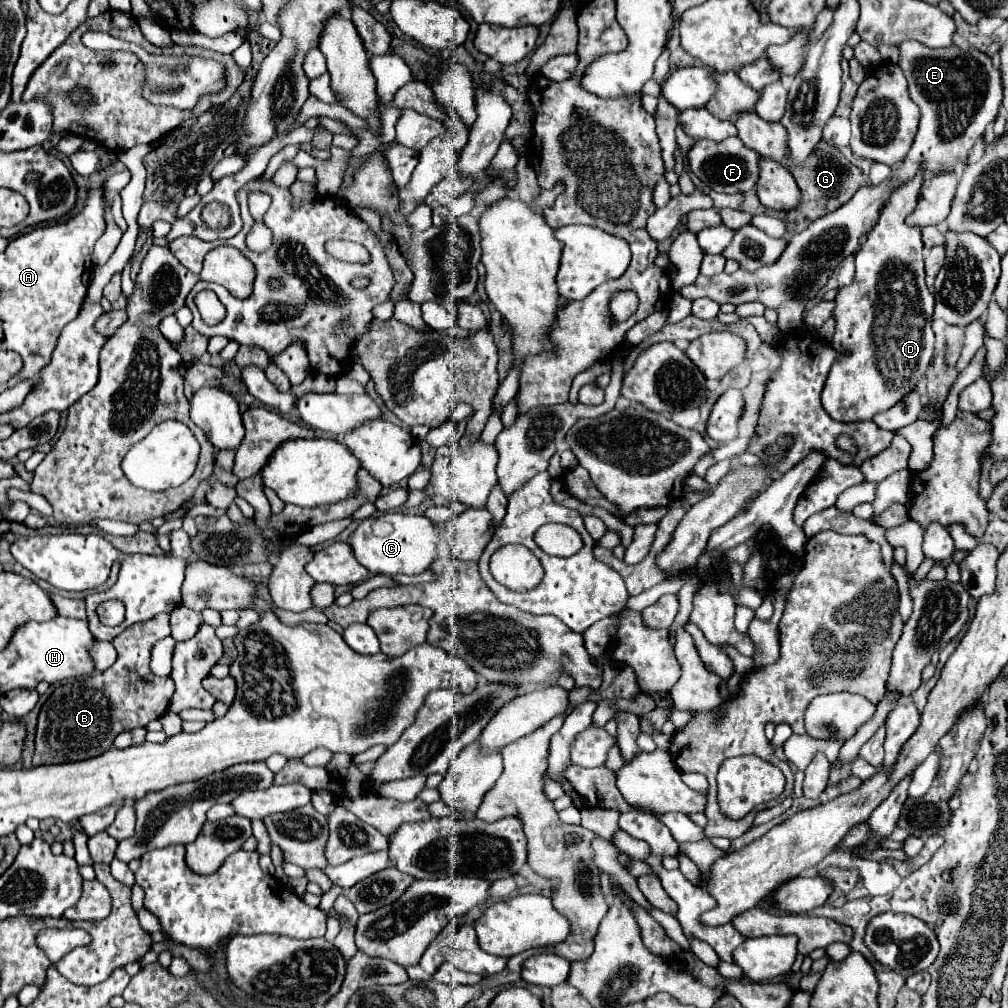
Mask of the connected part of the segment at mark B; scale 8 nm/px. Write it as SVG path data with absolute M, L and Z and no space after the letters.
M162 612L144 623L136 623L112 641L118 659L110 669L104 673L94 673L92 677L80 677L76 681L58 685L38 715L32 765L52 765L96 757L98 753L104 753L112 747L118 733L130 731L134 727L146 727L152 719L158 719L168 709L174 683L170 677L154 677L148 663L154 643L168 635L168 613Z

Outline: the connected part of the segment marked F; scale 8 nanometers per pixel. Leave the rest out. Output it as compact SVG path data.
M728 137L720 143L714 141L696 141L696 145L688 151L690 159L690 171L698 175L708 187L712 187L718 193L748 193L758 183L758 163L760 153L754 149L748 149L740 137Z

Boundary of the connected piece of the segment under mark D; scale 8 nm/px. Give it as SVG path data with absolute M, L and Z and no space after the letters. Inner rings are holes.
M920 169L910 181L902 183L890 193L888 203L880 209L876 225L868 233L868 241L856 253L854 281L848 287L842 287L834 299L836 307L832 311L832 317L836 321L836 333L832 339L832 347L840 355L836 355L834 365L828 373L822 391L822 405L836 421L850 423L872 420L876 413L894 407L918 387L920 377L926 373L932 361L934 297L924 283L924 245L920 239L920 227L906 223L906 217L916 209L922 181L924 179Z

